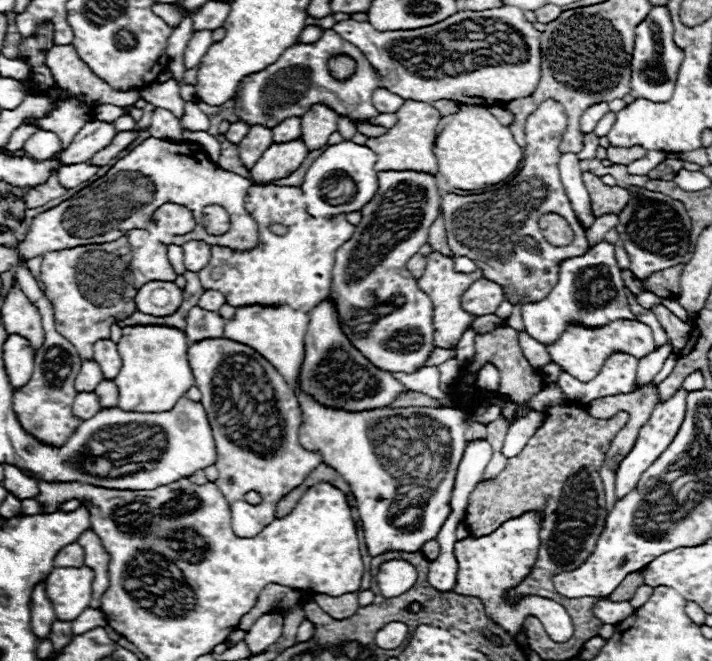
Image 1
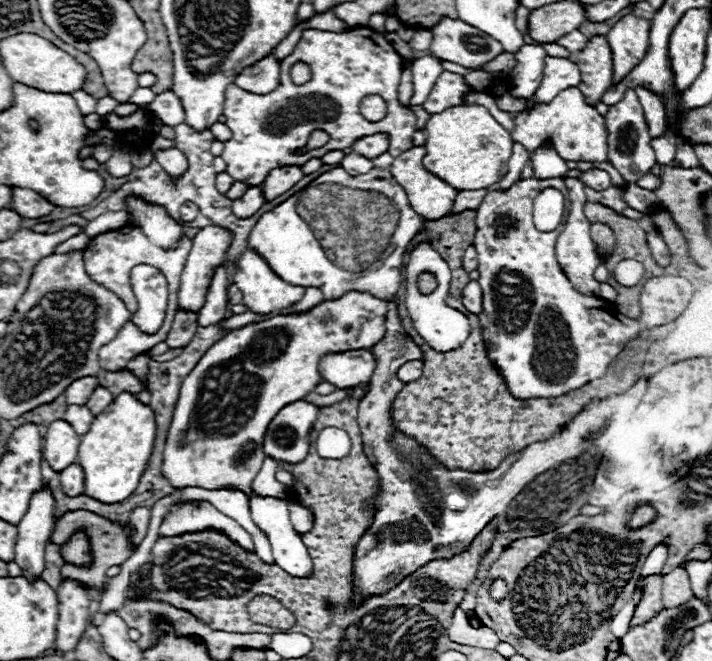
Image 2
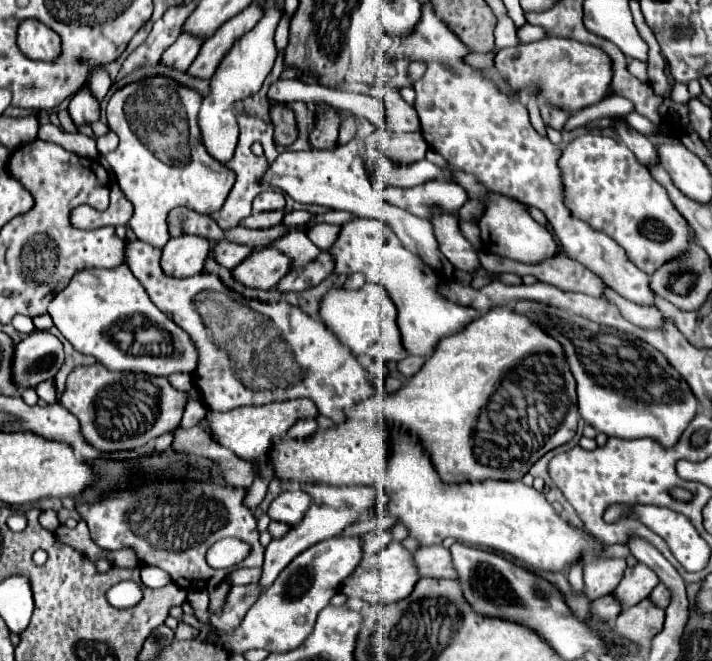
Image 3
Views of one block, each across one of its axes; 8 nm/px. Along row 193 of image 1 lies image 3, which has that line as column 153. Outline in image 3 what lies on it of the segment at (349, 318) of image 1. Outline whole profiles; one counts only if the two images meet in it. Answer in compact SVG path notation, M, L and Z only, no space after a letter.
M98 362L92 366L76 366L68 374L66 390L60 396L60 404L78 418L86 442L104 454L136 450L160 434L178 428L188 400L190 394L176 390L168 378L108 372Z

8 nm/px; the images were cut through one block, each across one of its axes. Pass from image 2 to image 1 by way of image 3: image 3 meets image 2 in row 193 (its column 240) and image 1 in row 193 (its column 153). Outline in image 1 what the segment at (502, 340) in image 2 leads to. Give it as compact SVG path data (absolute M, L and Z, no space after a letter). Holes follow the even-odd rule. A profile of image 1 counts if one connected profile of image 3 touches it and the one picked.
M556 100L542 102L526 120L526 142L524 166L512 182L504 188L490 190L484 194L442 196L442 216L446 224L448 246L456 256L468 256L484 272L484 278L496 280L506 292L506 300L512 304L526 304L542 300L552 292L558 282L558 264L568 256L580 256L588 250L586 234L578 222L558 172L558 144L566 128L564 106ZM556 212L568 220L574 230L574 242L562 248L546 242L538 228L542 214Z

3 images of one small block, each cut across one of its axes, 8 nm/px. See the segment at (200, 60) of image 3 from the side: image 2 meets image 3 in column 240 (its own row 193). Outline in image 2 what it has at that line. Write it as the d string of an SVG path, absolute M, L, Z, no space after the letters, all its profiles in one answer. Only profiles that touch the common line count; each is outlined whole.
M12 188L12 202L10 208L18 212L22 218L40 218L54 210L50 202L28 188Z

